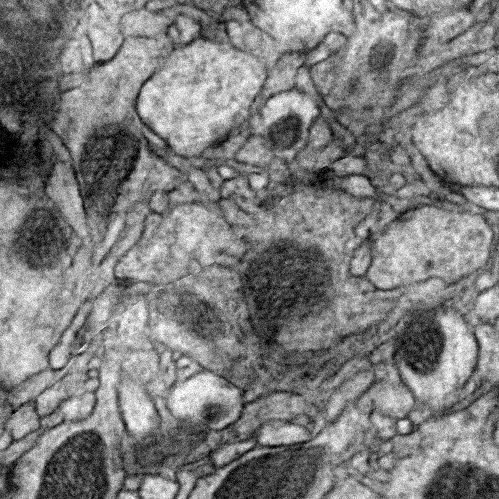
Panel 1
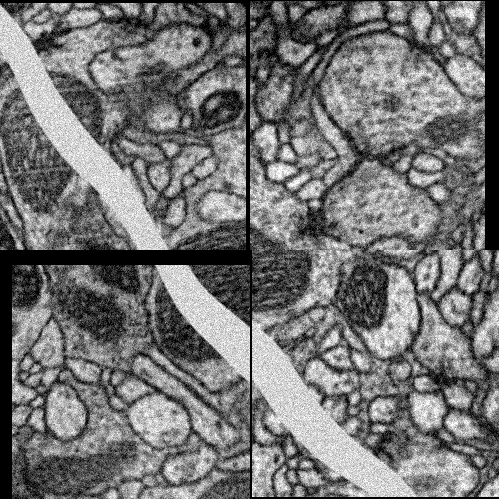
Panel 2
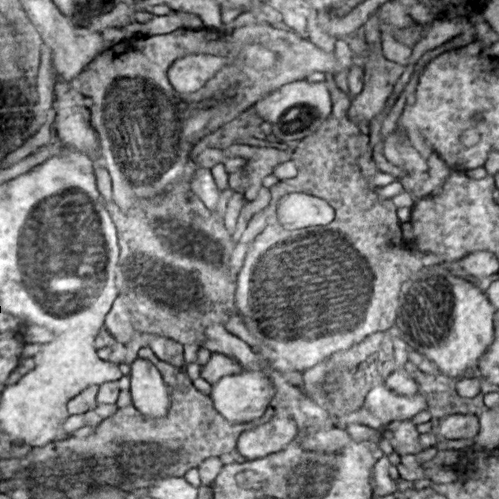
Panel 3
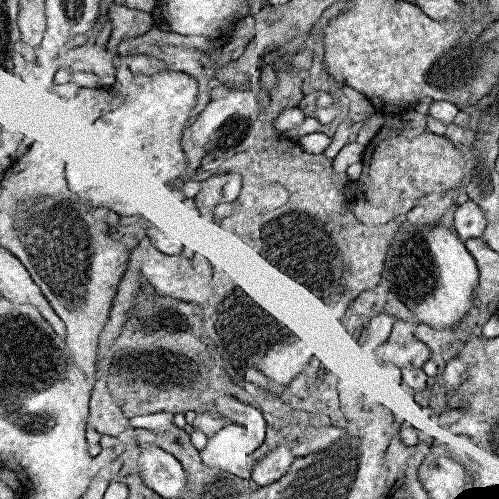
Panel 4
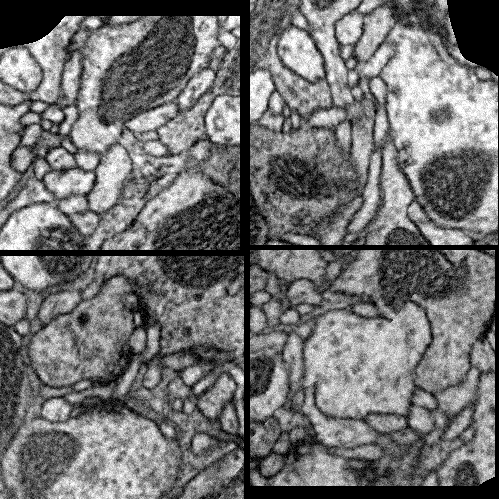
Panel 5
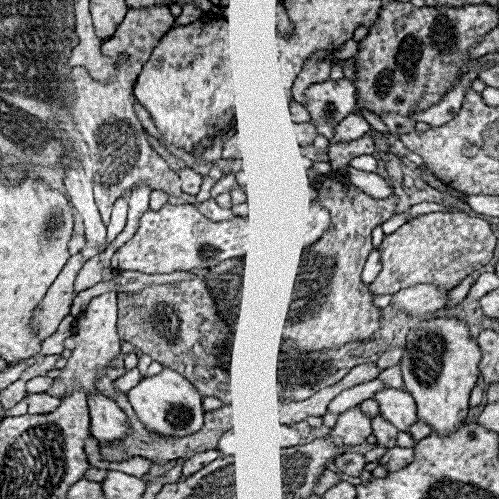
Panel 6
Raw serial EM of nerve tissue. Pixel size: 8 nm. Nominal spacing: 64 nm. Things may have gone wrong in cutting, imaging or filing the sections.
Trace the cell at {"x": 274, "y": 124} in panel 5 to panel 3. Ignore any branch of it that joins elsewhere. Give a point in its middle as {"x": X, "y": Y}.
{"x": 220, "y": 365}

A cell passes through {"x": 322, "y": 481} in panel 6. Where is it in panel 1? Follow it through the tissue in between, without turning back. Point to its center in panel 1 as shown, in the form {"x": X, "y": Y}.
{"x": 342, "y": 475}

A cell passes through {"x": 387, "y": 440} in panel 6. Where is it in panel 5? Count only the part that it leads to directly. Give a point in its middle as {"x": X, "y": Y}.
{"x": 57, "y": 158}

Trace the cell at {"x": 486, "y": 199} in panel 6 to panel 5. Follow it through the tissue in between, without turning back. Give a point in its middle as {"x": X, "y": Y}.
{"x": 56, "y": 409}

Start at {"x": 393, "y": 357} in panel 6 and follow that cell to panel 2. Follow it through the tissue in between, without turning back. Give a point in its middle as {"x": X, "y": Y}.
{"x": 349, "y": 335}

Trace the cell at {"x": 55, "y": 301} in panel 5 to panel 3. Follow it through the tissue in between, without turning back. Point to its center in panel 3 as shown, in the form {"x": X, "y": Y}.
{"x": 480, "y": 264}

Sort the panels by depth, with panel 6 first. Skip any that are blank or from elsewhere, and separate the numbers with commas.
6, 1, 5, 4, 2, 3

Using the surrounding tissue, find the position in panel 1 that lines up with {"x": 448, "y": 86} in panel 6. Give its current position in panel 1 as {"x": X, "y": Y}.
{"x": 422, "y": 90}

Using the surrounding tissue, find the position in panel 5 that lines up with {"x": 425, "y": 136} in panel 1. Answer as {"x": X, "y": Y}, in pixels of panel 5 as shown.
{"x": 148, "y": 434}

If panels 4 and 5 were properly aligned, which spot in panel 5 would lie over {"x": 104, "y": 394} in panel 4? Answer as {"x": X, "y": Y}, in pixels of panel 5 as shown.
{"x": 370, "y": 150}

